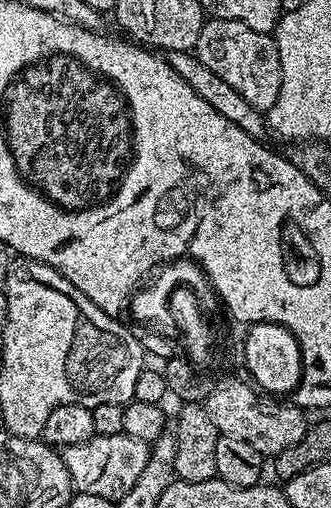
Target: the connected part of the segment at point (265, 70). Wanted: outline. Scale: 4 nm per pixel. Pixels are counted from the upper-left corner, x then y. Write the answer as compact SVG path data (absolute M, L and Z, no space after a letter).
M210 18L203 23L193 51L196 59L204 62L212 74L224 78L224 82L228 82L228 86L232 86L240 98L259 112L269 112L280 98L280 54L271 33L252 30L252 26L244 26L244 22Z

